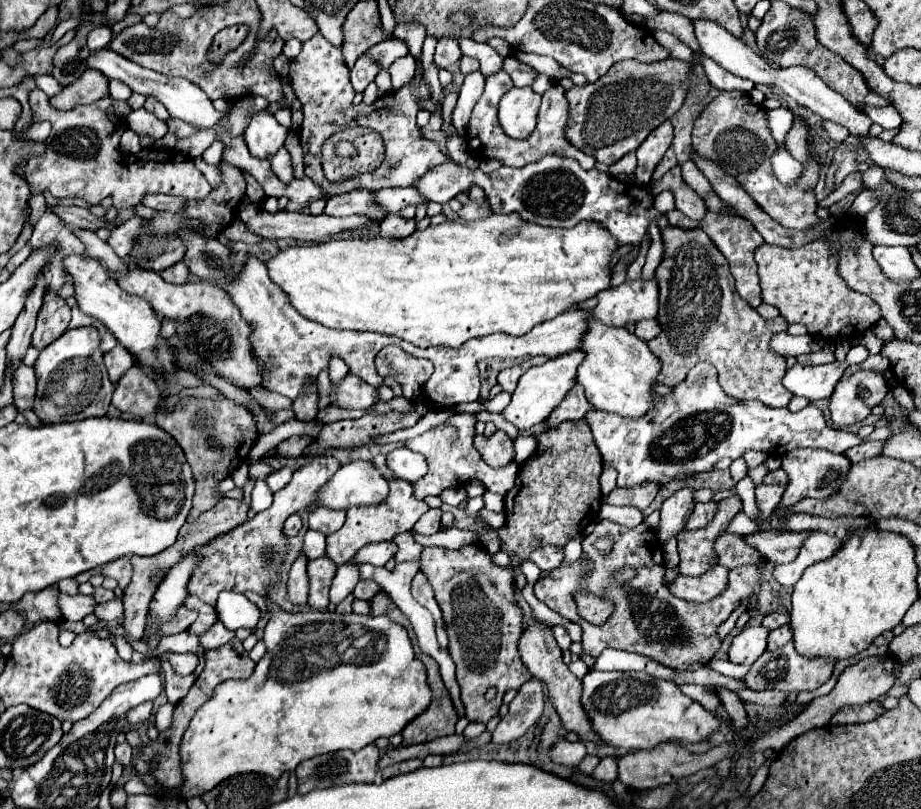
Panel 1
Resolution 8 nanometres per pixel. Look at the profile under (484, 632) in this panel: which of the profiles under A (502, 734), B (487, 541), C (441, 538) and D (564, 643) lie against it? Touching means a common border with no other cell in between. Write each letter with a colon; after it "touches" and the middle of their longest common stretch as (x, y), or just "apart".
A: touches (523, 682)
B: touches (485, 548)
C: touches (451, 548)
D: apart

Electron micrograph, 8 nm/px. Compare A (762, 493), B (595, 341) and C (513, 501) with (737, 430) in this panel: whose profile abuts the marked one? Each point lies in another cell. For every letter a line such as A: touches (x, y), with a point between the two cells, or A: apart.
A: apart
B: touches (627, 417)
C: touches (594, 441)

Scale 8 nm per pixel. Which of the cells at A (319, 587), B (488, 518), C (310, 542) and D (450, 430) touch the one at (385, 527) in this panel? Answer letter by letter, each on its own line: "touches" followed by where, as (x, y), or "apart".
A: touches (332, 560)
B: apart
C: touches (326, 545)
D: touches (414, 494)

